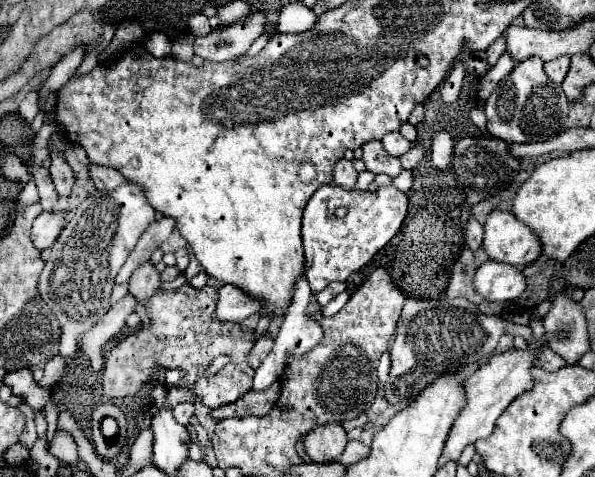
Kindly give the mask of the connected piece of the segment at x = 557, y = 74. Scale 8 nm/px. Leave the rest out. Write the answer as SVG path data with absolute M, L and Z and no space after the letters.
M560 56L560 58L550 60L550 62L544 64L544 70L546 70L548 78L554 80L554 82L558 82L558 84L566 78L568 68L570 68L570 58L568 56Z

